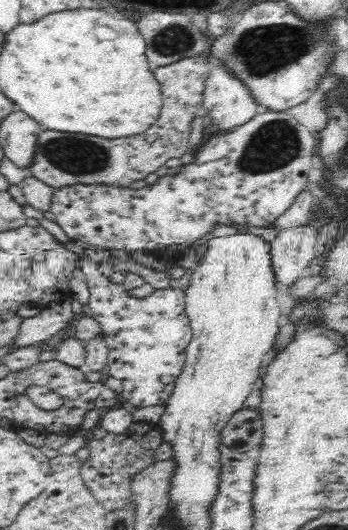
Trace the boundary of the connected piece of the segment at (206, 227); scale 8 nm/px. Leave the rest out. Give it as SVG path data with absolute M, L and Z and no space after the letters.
M260 110L251 120L248 120L245 124L238 126L228 132L211 133L206 136L202 142L194 149L194 160L190 164L181 164L179 172L170 176L165 175L159 177L157 181L152 185L147 185L141 189L131 189L129 187L116 187L102 184L78 184L67 185L59 187L54 190L51 197L50 211L55 214L55 220L59 226L69 236L69 240L75 242L77 246L81 246L83 249L91 249L103 254L111 250L127 250L127 252L135 252L135 250L141 250L141 252L151 252L151 250L167 250L167 248L173 248L173 246L179 246L179 250L191 249L193 242L199 240L199 238L205 238L217 224L223 224L223 226L235 226L235 228L251 228L251 226L258 226L259 228L267 228L273 226L275 220L279 218L279 215L285 214L285 211L293 204L295 197L301 192L307 190L307 176L305 172L309 170L313 157L315 156L315 138L311 136L311 132L307 130L307 127L303 126L294 116L283 112Z

